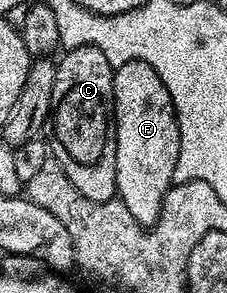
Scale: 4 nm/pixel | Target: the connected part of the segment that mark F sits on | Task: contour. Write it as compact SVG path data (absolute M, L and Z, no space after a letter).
M141 60L124 62L114 69L114 124L116 126L116 193L117 199L128 206L128 212L143 226L155 224L162 209L162 199L174 184L176 158L180 154L180 126L178 115L172 106L168 86L160 80L160 74Z

